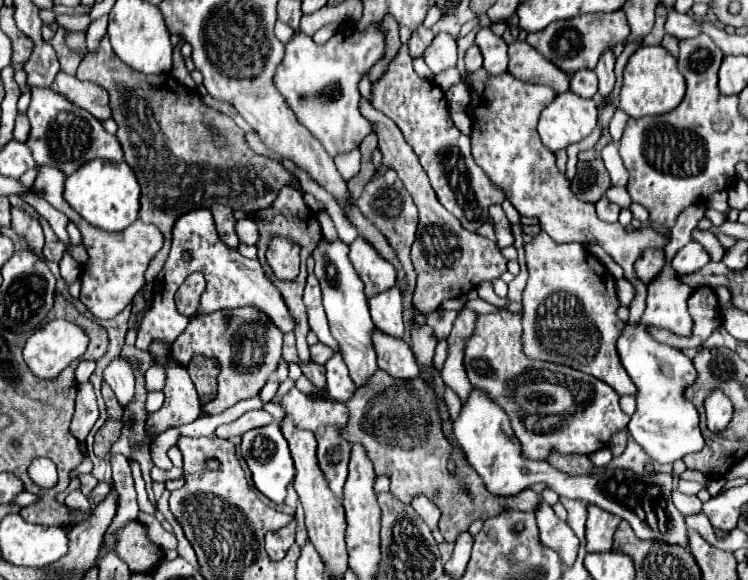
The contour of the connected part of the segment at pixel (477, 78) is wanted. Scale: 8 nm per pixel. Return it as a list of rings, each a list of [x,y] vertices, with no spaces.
[[[484,69],[470,73],[466,83],[472,93],[468,115],[474,123],[470,139],[476,163],[486,171],[492,183],[506,191],[506,197],[512,201],[518,213],[524,217],[538,217],[542,231],[546,231],[556,243],[596,243],[602,247],[624,269],[624,277],[628,277],[630,283],[638,287],[638,295],[630,305],[628,319],[630,325],[638,325],[646,307],[646,285],[634,279],[634,261],[648,247],[664,249],[670,243],[670,235],[654,227],[626,229],[620,223],[608,225],[598,219],[594,205],[574,197],[566,175],[556,169],[554,153],[542,145],[536,131],[540,111],[556,97],[550,87],[522,83],[510,73],[486,75]]]

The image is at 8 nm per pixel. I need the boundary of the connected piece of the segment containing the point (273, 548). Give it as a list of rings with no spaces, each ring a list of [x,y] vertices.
[[[292,521],[288,527],[266,533],[266,553],[270,555],[278,553],[280,557],[282,553],[288,553],[290,545],[294,545],[294,527],[296,527],[296,521]]]

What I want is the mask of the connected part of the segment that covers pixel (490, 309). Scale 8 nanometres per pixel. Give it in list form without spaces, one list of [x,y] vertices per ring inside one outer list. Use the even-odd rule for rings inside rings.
[[[480,298],[468,300],[467,308],[478,312],[478,314],[488,314],[498,312],[500,309]]]

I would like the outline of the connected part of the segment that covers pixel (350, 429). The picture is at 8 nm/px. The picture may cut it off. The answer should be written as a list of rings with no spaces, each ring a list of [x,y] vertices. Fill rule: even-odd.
[[[378,373],[378,375],[374,375],[374,383],[370,383],[370,387],[362,387],[362,391],[354,391],[354,395],[344,403],[346,407],[348,407],[348,413],[350,413],[350,419],[348,419],[348,423],[340,429],[340,435],[344,437],[344,439],[348,439],[350,443],[354,443],[354,441],[358,441],[358,443],[362,443],[364,447],[366,447],[366,451],[368,451],[368,457],[370,457],[370,461],[374,463],[374,469],[376,469],[376,475],[386,475],[388,479],[390,479],[390,493],[392,495],[396,495],[398,499],[402,499],[402,501],[406,501],[406,503],[412,503],[412,499],[416,497],[416,495],[424,495],[424,497],[428,497],[434,505],[438,505],[438,509],[442,511],[442,517],[440,517],[440,531],[442,531],[442,535],[458,535],[458,533],[462,533],[462,531],[466,531],[468,527],[470,527],[470,523],[474,523],[474,521],[486,521],[486,519],[490,519],[490,517],[496,517],[500,511],[502,511],[502,507],[510,507],[510,509],[518,509],[518,511],[536,511],[538,509],[538,505],[540,505],[540,495],[536,493],[536,491],[532,491],[532,489],[524,489],[524,491],[520,491],[518,495],[512,495],[512,497],[498,497],[498,495],[492,495],[492,493],[488,493],[486,491],[486,487],[484,487],[484,483],[482,483],[482,479],[478,477],[478,473],[466,463],[466,459],[464,457],[454,457],[454,455],[458,455],[458,449],[454,449],[454,447],[450,447],[450,443],[446,441],[446,437],[444,437],[444,433],[442,433],[442,425],[440,425],[440,419],[438,419],[438,411],[434,411],[434,407],[430,407],[430,399],[426,399],[426,387],[422,387],[422,379],[414,379],[414,381],[410,381],[410,383],[406,383],[406,381],[400,381],[400,379],[390,379],[388,375],[382,375],[382,373]],[[450,457],[454,457],[454,461],[456,461],[456,465],[458,465],[458,469],[456,469],[456,479],[454,477],[450,477],[450,473],[448,473],[448,469],[446,469],[446,463],[448,463],[448,459]],[[462,487],[466,487],[468,491],[470,491],[470,495],[474,495],[474,499],[470,501],[470,499],[466,499],[466,495],[462,495]]]

